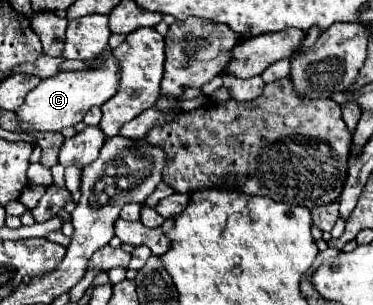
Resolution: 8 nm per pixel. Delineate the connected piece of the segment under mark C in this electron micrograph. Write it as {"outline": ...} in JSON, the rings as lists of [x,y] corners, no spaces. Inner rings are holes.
{"outline":[[[104,50],[100,58],[104,58],[106,62],[98,68],[80,72],[60,72],[52,78],[42,80],[34,90],[30,90],[24,98],[24,104],[16,110],[16,122],[20,130],[60,132],[62,128],[76,126],[78,122],[82,122],[84,114],[92,106],[102,106],[106,100],[110,100],[116,94],[118,86],[118,66],[110,50]]]}

